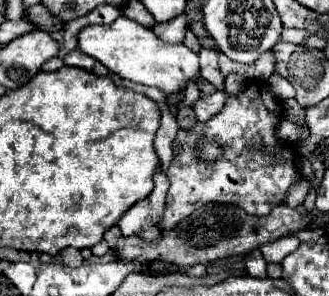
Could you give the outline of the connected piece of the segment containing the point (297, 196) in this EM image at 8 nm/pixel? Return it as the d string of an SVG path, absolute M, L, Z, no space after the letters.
M305 181L305 183L297 185L297 187L293 187L293 189L289 191L289 195L287 195L285 203L287 203L289 207L293 207L293 209L295 209L295 207L299 207L299 205L305 201L307 191L309 191L309 181Z

